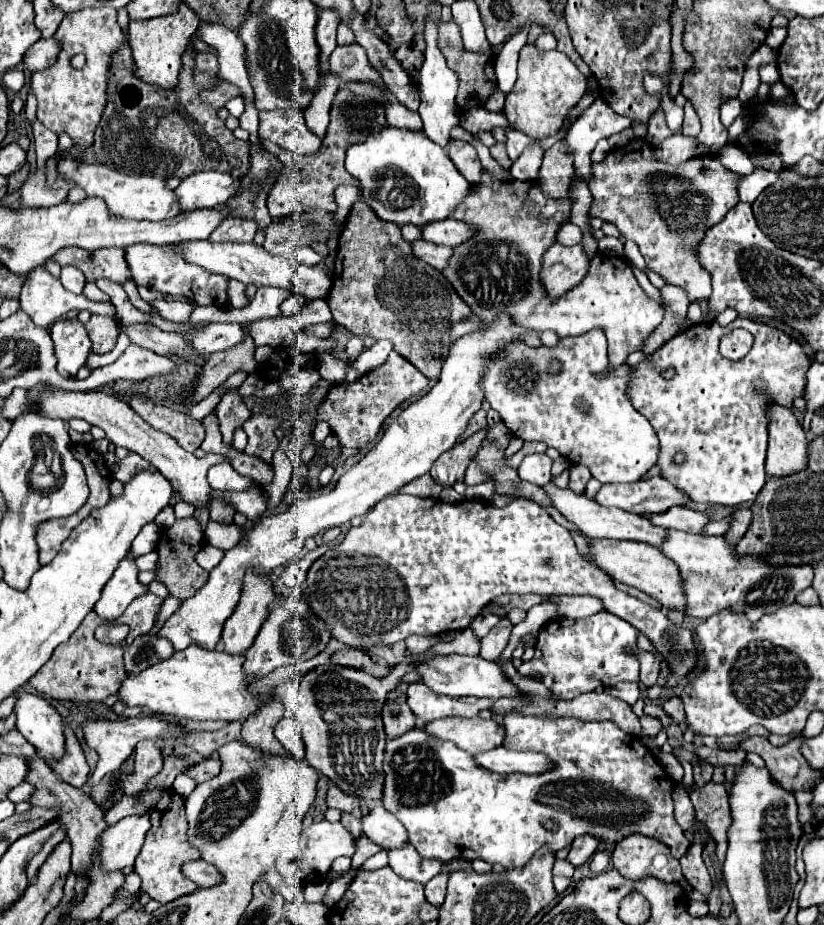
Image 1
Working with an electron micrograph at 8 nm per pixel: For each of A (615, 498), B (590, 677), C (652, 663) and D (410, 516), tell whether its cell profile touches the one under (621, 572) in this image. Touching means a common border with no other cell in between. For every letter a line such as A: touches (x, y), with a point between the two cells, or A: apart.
A: apart
B: apart
C: apart
D: touches (604, 572)

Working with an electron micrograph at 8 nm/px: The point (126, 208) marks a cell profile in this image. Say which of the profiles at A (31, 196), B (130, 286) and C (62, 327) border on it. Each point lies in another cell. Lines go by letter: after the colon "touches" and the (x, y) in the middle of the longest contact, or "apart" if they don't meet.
A: touches (65, 179)
B: apart
C: apart

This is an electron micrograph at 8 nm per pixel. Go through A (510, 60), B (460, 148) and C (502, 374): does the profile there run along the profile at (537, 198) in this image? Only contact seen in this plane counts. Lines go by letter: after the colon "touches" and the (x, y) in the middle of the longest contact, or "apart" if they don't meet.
A: apart
B: touches (478, 178)
C: touches (589, 331)

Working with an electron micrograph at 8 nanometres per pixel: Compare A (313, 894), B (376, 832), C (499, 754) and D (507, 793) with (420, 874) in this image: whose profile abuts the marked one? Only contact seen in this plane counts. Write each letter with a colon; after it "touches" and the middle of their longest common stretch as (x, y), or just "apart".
A: apart
B: touches (398, 846)
C: apart
D: touches (421, 854)

